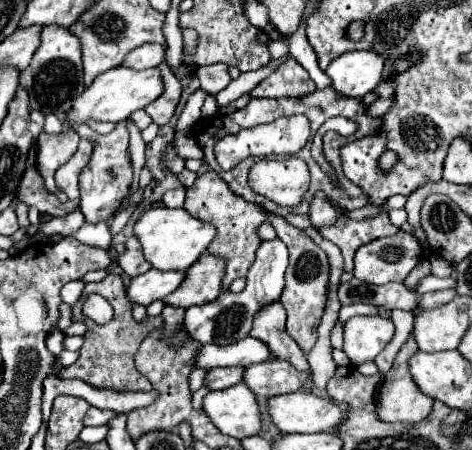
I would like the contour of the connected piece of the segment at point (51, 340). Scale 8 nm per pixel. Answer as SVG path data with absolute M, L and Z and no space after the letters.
M52 328L50 334L48 334L48 338L46 338L46 346L48 346L48 350L50 350L54 356L64 350L64 348L62 348L62 340L64 340L64 334L62 334L58 328Z

